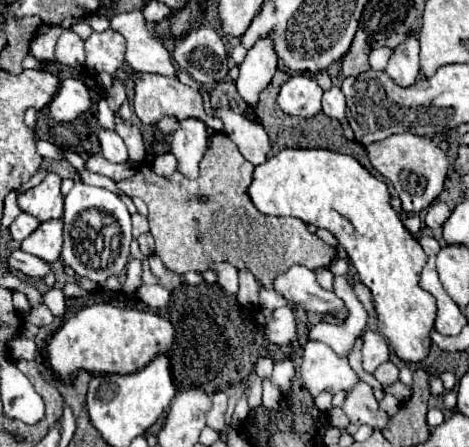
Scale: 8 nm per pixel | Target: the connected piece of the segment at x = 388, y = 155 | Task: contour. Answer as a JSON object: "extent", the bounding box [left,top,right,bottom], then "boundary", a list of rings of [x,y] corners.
{"extent":[367,133,449,213],"boundary":[[[401,133],[401,135],[391,135],[389,139],[383,139],[379,143],[371,143],[367,147],[371,165],[393,183],[399,199],[401,199],[401,209],[405,213],[419,213],[427,209],[437,195],[443,191],[443,183],[447,177],[449,161],[447,155],[441,151],[439,145],[435,145],[427,137],[419,137],[413,133]]]}

